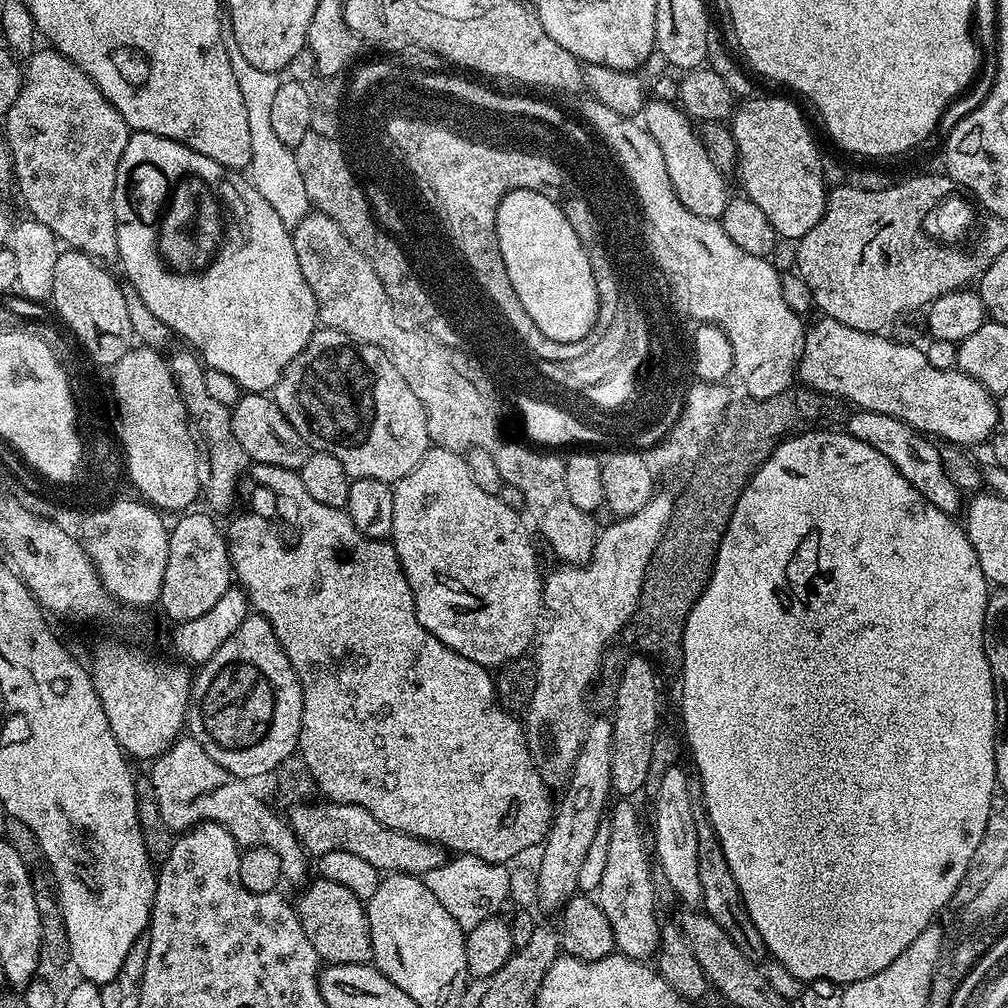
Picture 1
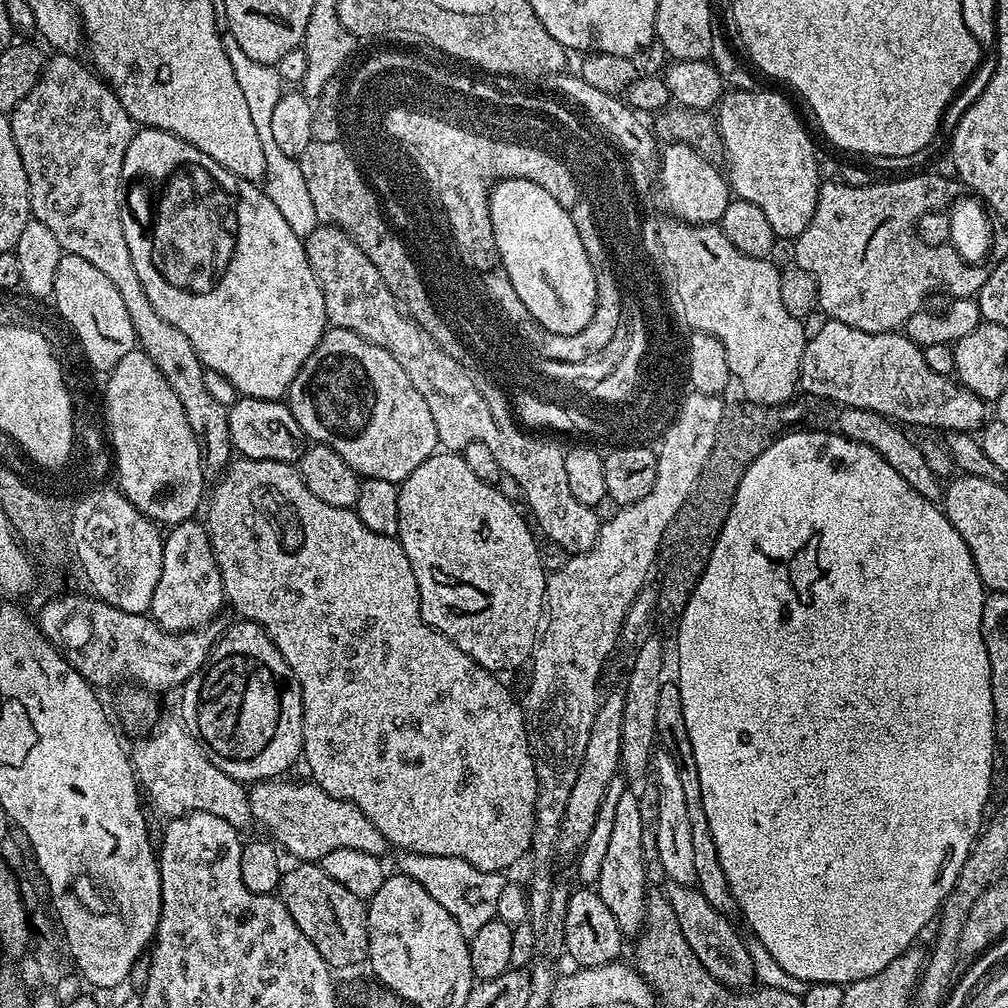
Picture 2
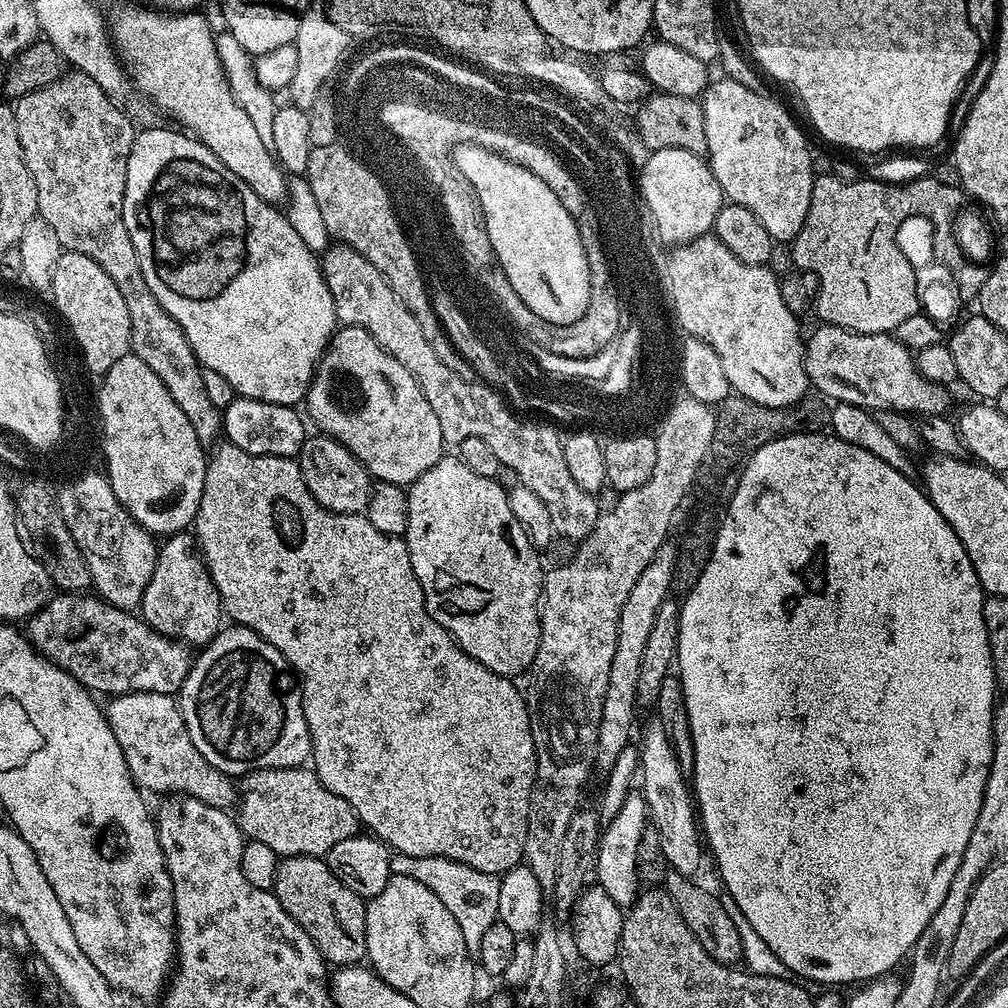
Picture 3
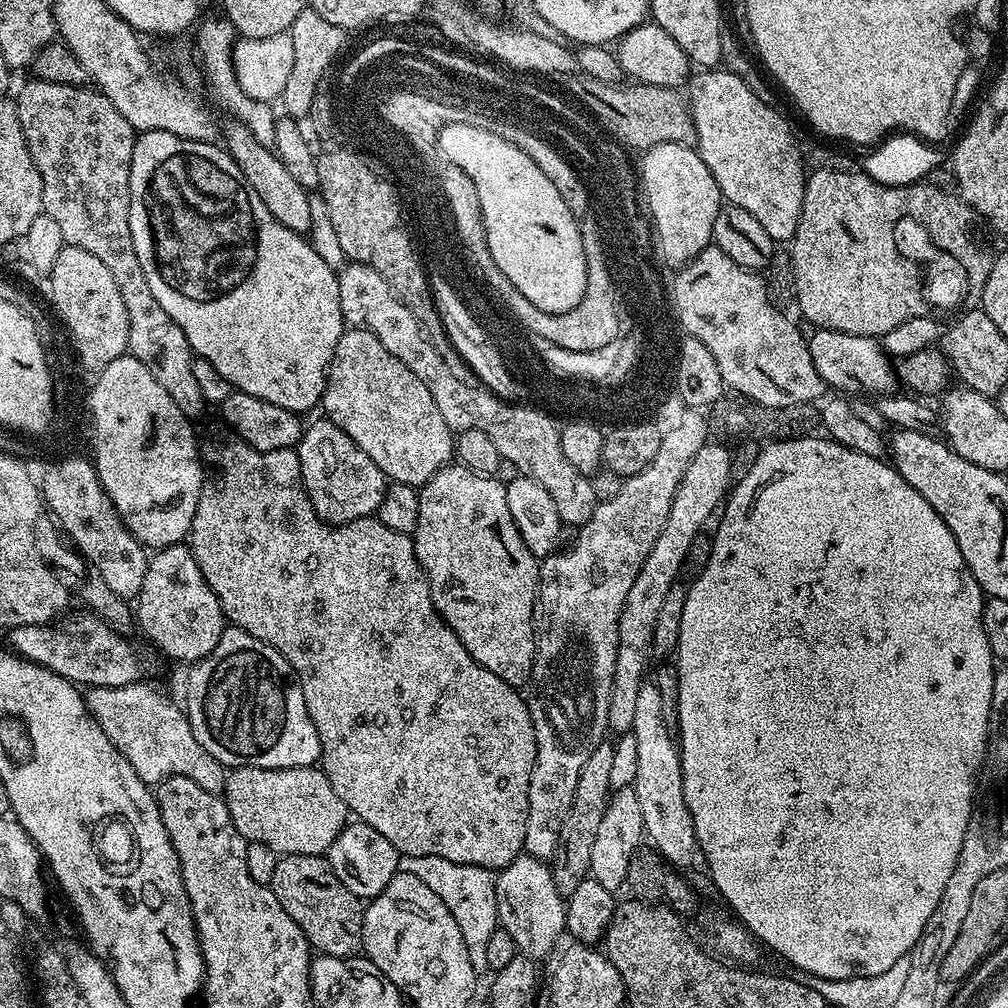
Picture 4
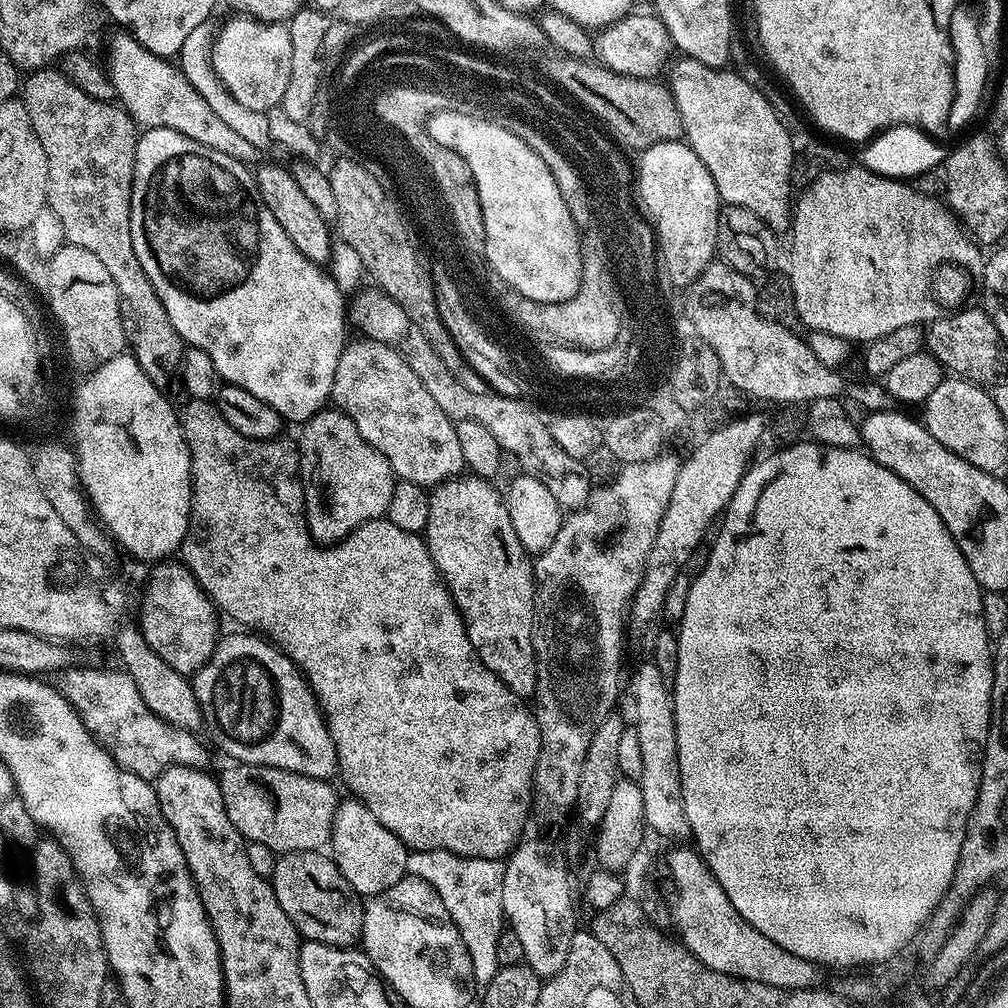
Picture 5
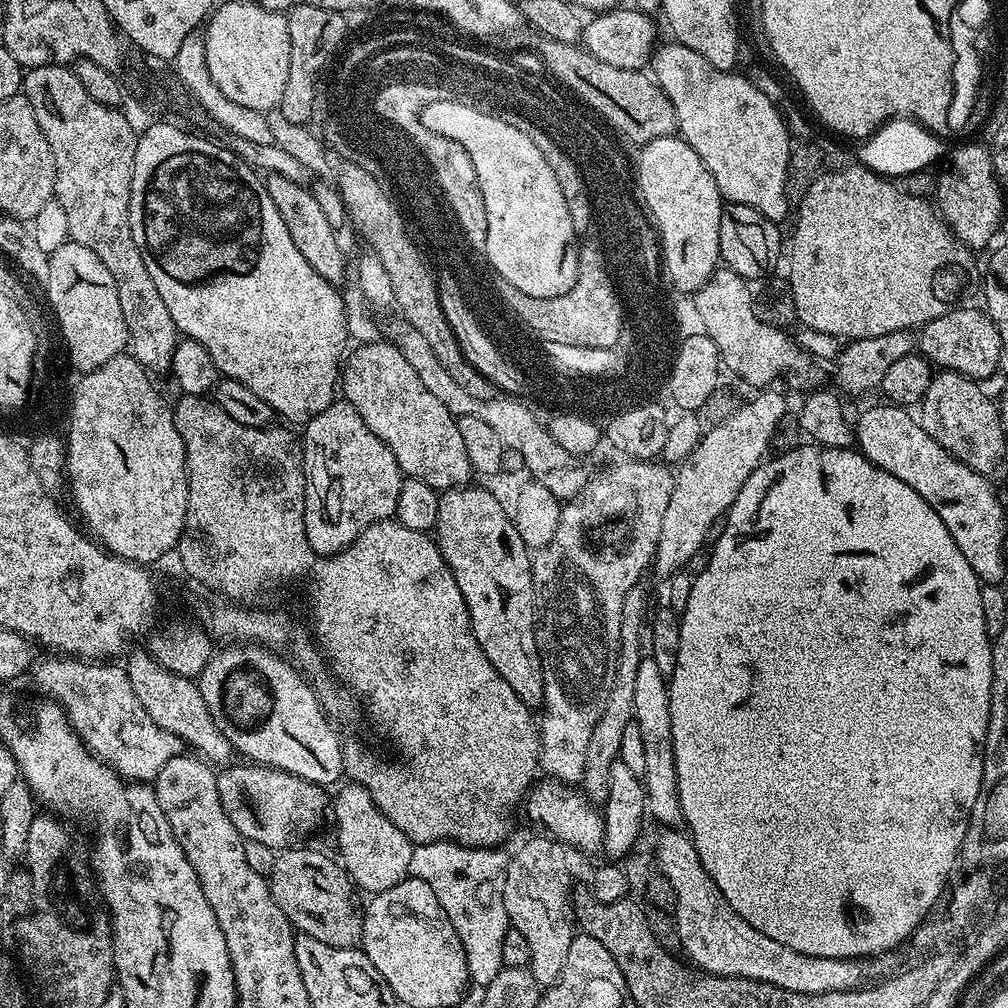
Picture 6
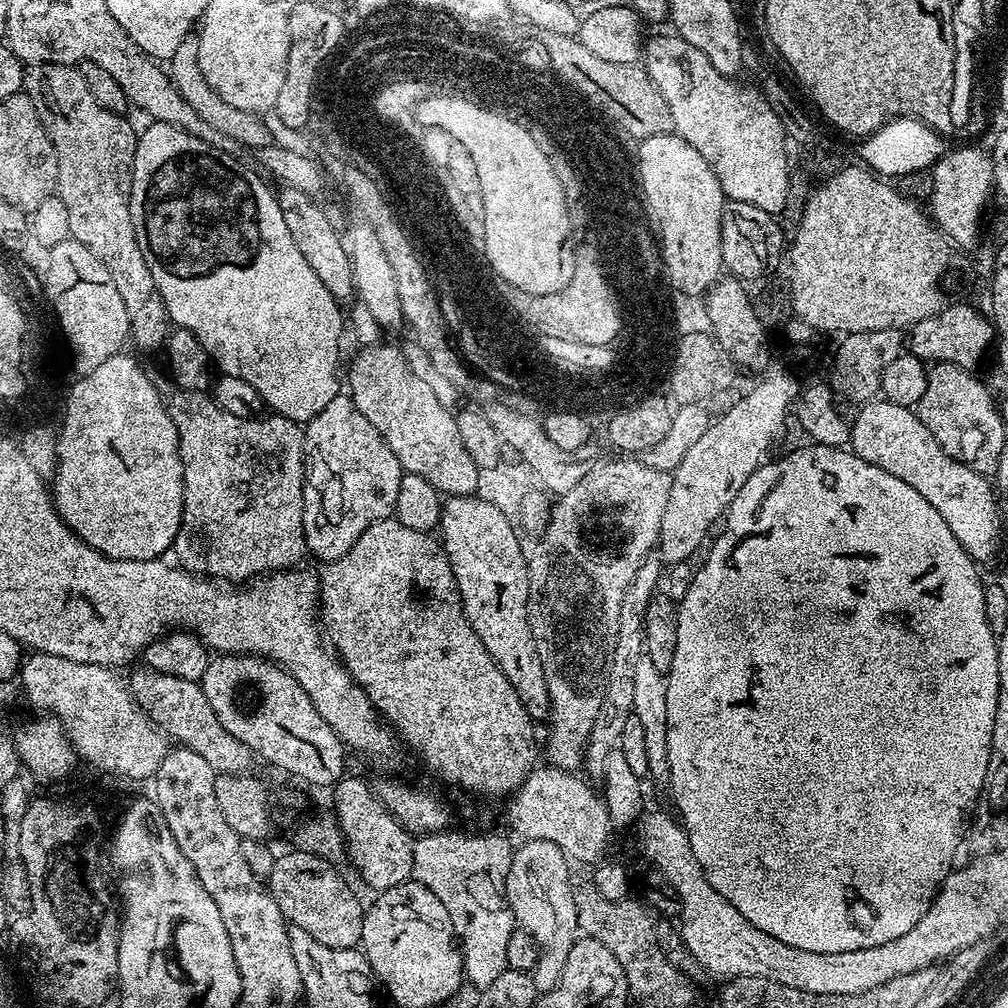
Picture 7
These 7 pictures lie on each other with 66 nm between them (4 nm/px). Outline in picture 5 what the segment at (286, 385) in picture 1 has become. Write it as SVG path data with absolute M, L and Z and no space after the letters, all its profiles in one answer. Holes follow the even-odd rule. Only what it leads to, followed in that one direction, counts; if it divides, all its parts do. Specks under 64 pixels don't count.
M356 338L353 342L345 343L342 358L338 358L338 370L334 370L334 386L330 397L331 403L339 411L344 412L358 426L358 434L378 450L390 462L392 471L402 480L415 484L435 486L453 479L465 471L462 449L458 443L458 434L453 420L448 417L434 402L434 398L422 386L422 381L406 362L390 346L377 340Z

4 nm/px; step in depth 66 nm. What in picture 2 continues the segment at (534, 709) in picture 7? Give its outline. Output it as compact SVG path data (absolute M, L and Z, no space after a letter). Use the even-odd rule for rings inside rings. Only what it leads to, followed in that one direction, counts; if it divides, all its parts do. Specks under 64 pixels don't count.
M437 450L432 453L418 470L414 470L398 485L400 493L398 494L398 539L402 550L406 550L406 558L410 558L410 566L414 570L414 578L418 582L418 594L420 595L420 613L422 618L431 628L438 630L458 650L470 654L474 662L478 662L489 672L505 674L511 668L520 668L529 663L532 658L532 652L536 649L538 633L542 628L542 617L546 612L546 601L544 599L544 586L546 583L546 571L544 564L540 561L540 548L536 545L536 540L532 537L532 532L528 529L528 524L524 521L525 513L519 512L517 505L499 493L497 485L482 482L470 471L470 466L466 466L463 455L447 450Z

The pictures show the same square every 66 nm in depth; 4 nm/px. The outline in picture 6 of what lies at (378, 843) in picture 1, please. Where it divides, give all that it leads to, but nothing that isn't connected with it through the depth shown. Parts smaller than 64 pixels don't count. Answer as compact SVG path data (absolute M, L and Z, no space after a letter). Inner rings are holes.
M239 762L240 764L229 763L227 766L229 768L219 769L216 772L216 781L218 782L218 798L222 798L222 810L226 810L226 818L230 818L230 822L234 822L234 830L238 830L238 834L244 837L245 840L253 840L254 842L263 842L265 846L270 846L271 848L277 850L283 850L290 848L296 845L299 845L301 842L307 841L304 840L320 823L324 820L324 812L329 811L330 800L324 797L325 789L319 784L310 782L306 778L298 778L294 774L289 772L284 772L281 768L270 768L262 764L254 764L251 762Z

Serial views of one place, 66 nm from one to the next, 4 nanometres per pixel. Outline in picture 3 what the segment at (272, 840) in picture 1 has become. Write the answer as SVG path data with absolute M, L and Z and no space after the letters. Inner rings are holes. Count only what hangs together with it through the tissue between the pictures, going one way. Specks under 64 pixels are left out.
M127 692L124 696L114 696L107 701L106 715L110 730L114 730L114 738L118 738L118 746L122 746L122 754L126 758L126 766L130 770L132 780L141 789L149 788L160 794L179 794L193 796L208 806L231 809L238 800L238 788L233 777L227 776L222 770L210 766L202 754L198 754L198 746L190 742L190 734L186 730L186 722L180 713L179 703L166 694L153 692Z

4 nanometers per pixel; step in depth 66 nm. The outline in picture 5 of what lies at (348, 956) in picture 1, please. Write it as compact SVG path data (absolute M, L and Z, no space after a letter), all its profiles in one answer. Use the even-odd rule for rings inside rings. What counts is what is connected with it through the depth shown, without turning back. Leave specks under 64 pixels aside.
M323 851L286 852L277 859L270 878L278 906L286 910L290 922L304 940L329 944L335 948L351 949L364 931L365 901L342 878L331 855Z

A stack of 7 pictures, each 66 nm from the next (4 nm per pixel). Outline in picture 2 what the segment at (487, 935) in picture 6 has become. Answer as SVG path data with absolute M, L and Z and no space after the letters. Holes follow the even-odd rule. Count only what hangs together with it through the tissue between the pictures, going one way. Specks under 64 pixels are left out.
M404 852L396 860L399 875L409 876L414 882L418 882L418 886L422 886L422 890L426 890L426 894L430 894L430 898L434 898L445 909L446 914L450 914L450 918L454 918L454 922L458 922L458 926L462 930L462 934L472 937L478 934L478 930L482 926L486 926L486 922L496 919L496 911L498 910L498 897L502 895L505 884L478 884L474 888L474 866L470 866L470 862L466 862L462 858L450 858L449 856L427 856L426 854L418 854L417 852Z

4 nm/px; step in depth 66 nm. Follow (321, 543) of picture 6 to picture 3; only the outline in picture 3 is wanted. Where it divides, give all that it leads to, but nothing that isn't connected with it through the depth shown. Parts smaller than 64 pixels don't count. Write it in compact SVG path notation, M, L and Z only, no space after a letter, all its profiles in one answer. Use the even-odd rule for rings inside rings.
M309 435L304 441L304 449L298 457L300 473L310 490L310 494L326 510L342 514L363 513L370 502L374 477L332 436Z

